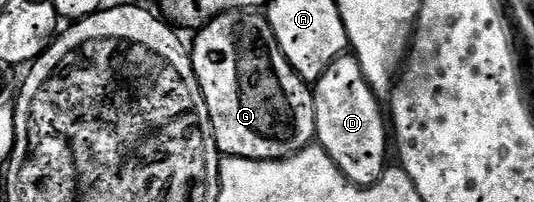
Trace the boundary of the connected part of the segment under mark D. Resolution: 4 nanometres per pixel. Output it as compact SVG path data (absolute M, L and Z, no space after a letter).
M354 55L340 57L314 83L314 107L316 108L316 141L334 159L338 171L346 175L351 185L373 185L389 168L388 149L390 153L390 133L386 128L386 117L380 114L377 94L366 83L366 75L362 75L362 67Z

